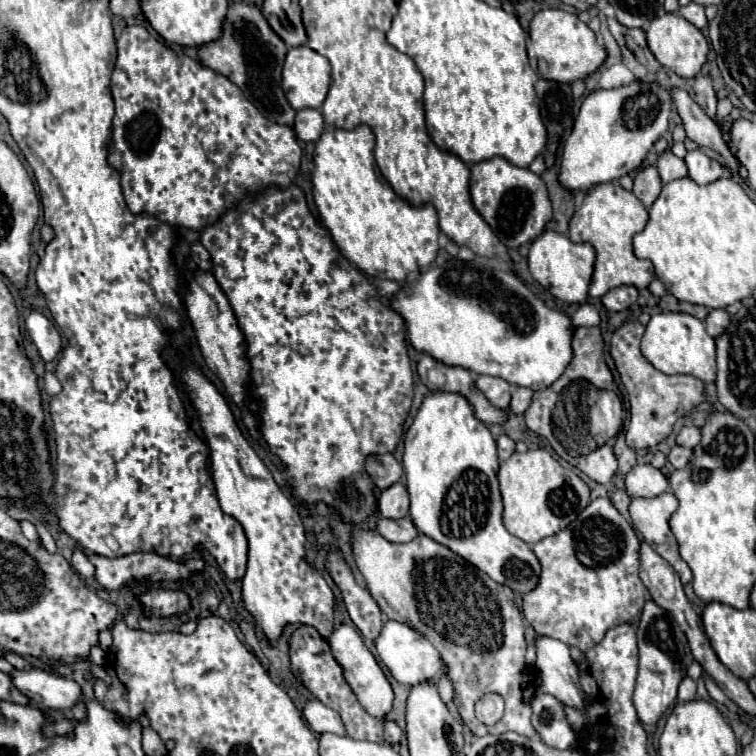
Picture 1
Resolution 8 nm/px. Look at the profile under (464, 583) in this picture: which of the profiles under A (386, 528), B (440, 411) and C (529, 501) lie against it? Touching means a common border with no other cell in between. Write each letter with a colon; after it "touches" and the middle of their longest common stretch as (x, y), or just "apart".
A: touches (396, 542)
B: touches (467, 561)
C: apart

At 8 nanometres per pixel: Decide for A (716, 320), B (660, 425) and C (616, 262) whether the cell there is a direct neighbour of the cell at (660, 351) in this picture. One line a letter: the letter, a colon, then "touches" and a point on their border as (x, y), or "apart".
A: touches (707, 332)
B: touches (660, 370)
C: apart

